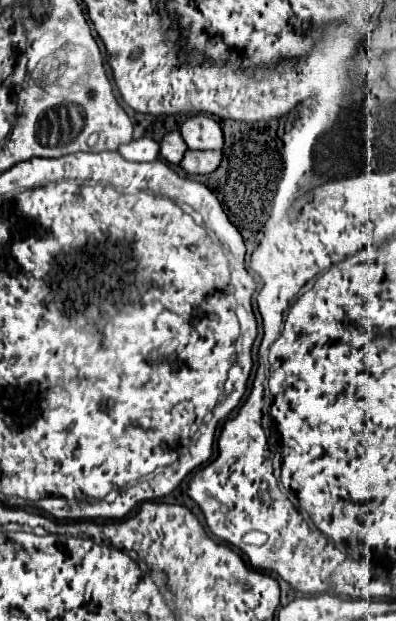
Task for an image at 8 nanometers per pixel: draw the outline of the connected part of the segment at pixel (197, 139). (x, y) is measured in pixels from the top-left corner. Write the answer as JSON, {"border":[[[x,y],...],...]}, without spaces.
{"border":[[[205,114],[187,118],[181,124],[181,136],[187,142],[189,150],[221,150],[223,148],[223,132],[219,124]]]}

